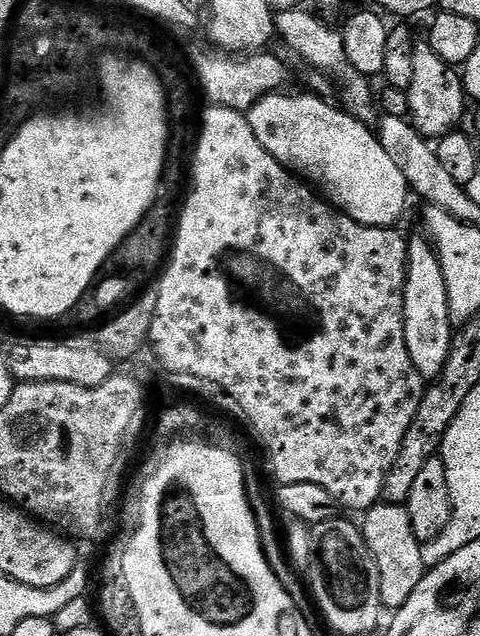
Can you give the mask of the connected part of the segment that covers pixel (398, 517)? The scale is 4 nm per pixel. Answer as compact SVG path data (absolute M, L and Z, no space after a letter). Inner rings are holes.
M379 501L363 511L362 533L370 548L370 556L374 556L374 564L378 564L378 592L380 605L385 611L395 612L410 600L410 595L418 584L422 584L426 568L422 564L422 544L414 536L414 528L410 528L410 512L407 505L396 505Z

